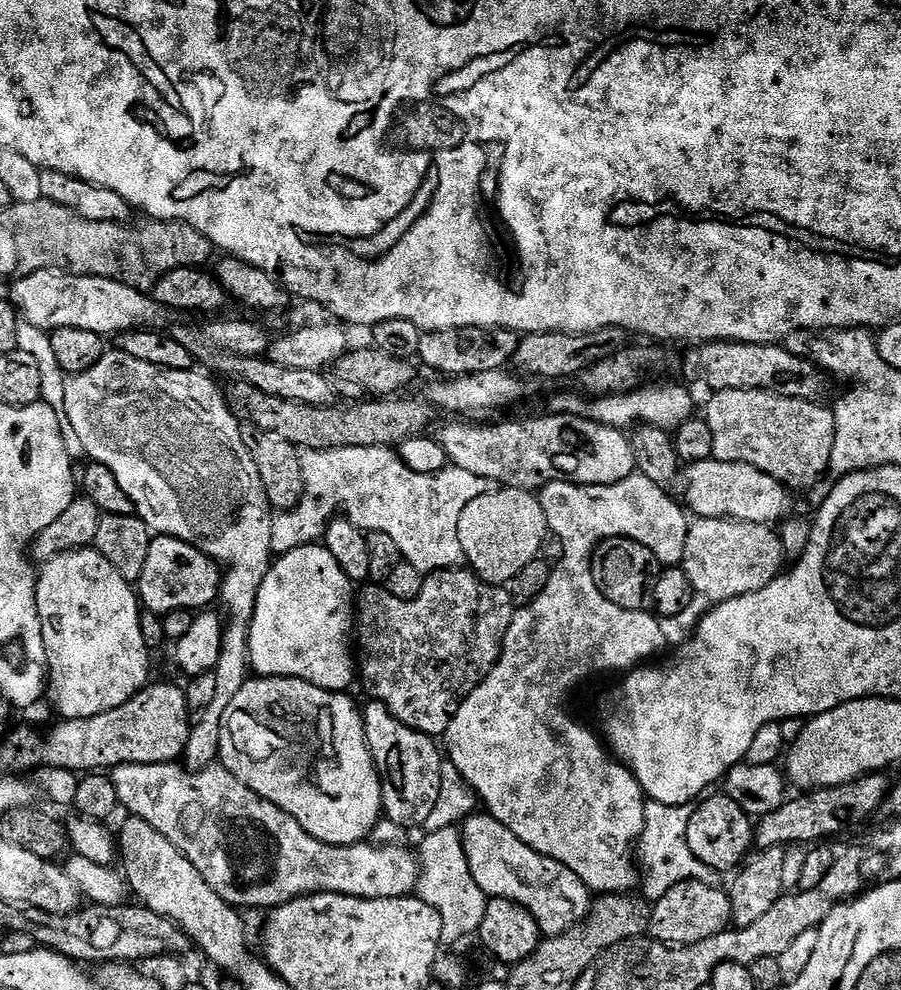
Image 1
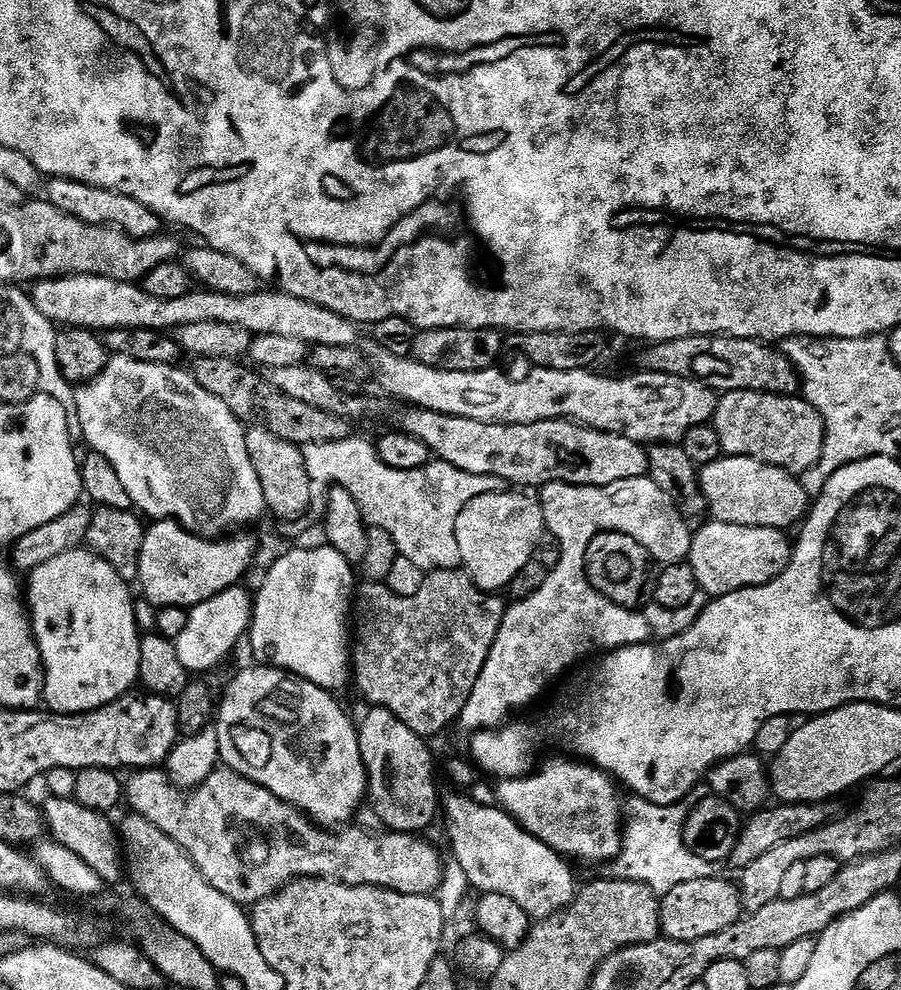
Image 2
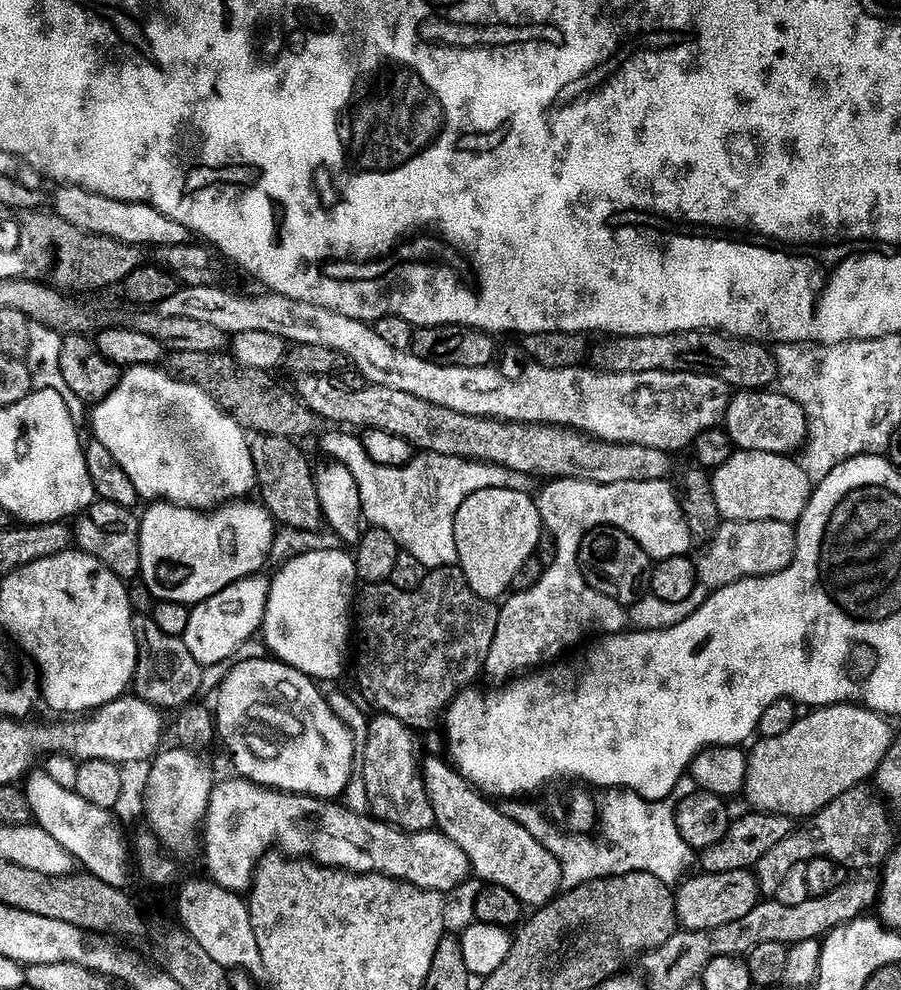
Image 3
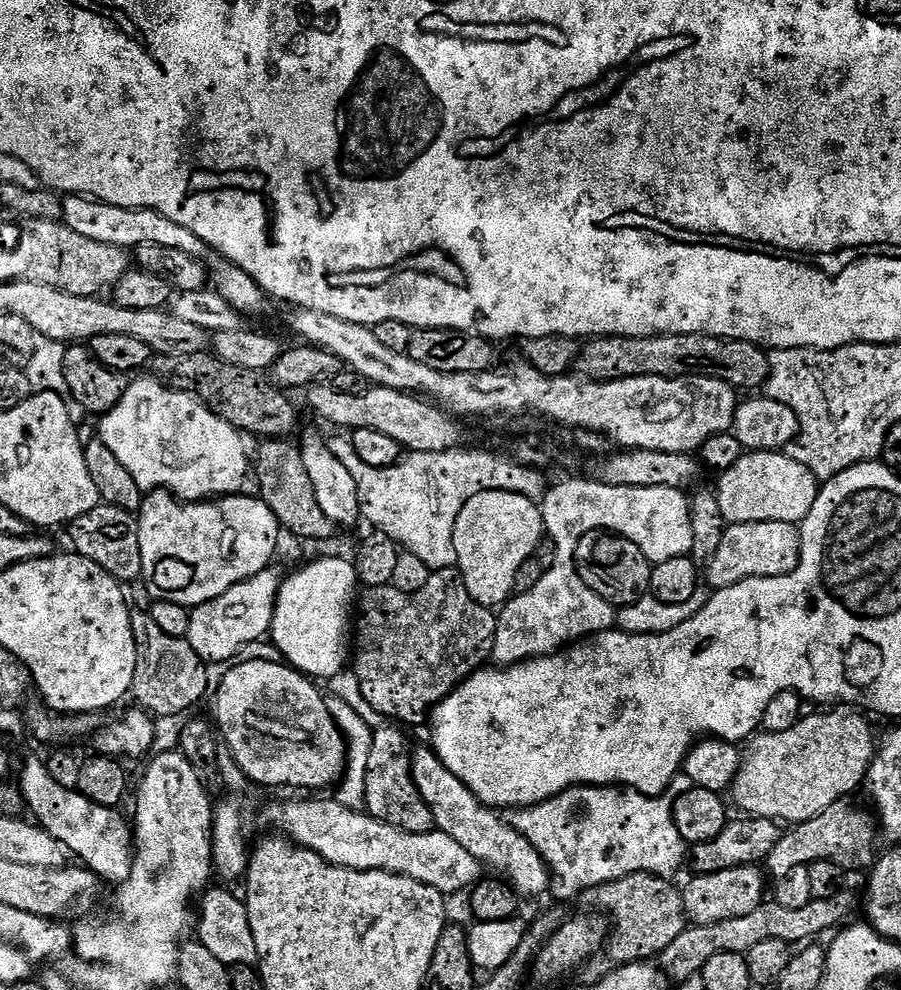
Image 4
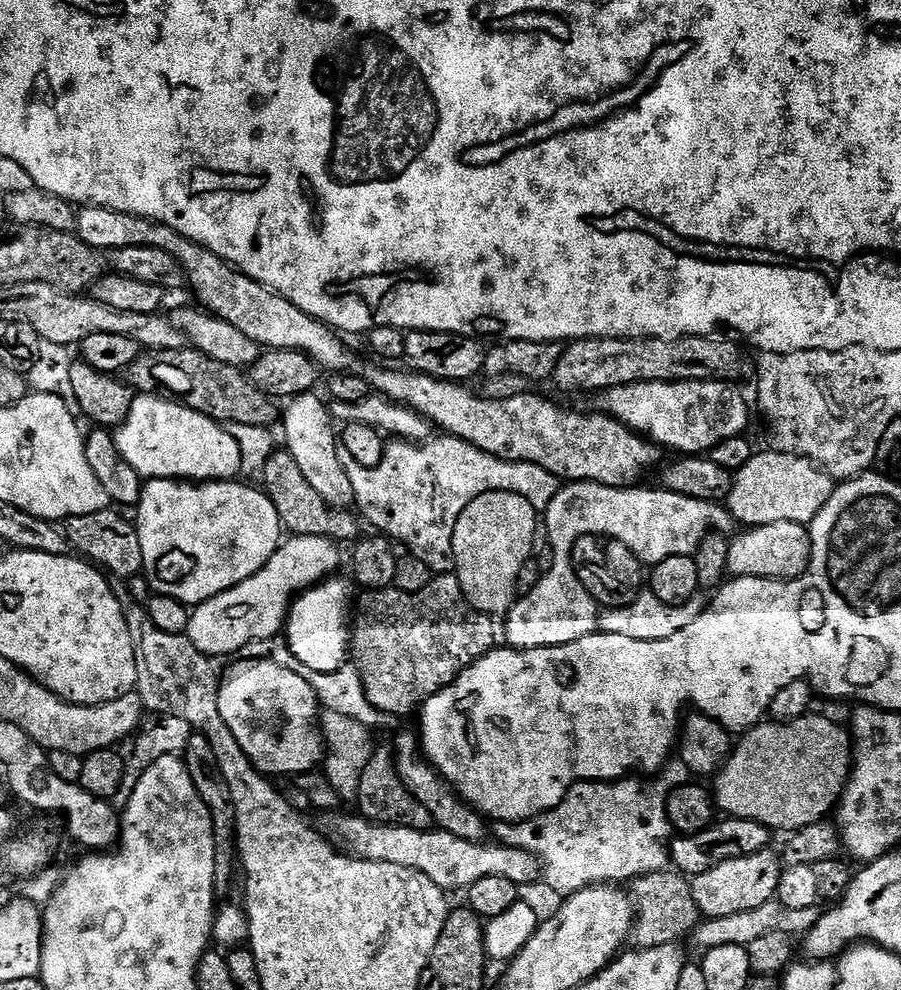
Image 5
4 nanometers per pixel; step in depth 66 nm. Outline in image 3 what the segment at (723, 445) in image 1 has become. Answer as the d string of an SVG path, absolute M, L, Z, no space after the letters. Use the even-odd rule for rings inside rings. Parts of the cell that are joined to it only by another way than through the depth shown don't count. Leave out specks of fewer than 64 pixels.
M740 390L728 403L726 431L733 445L742 452L765 452L791 457L807 445L808 415L779 390Z

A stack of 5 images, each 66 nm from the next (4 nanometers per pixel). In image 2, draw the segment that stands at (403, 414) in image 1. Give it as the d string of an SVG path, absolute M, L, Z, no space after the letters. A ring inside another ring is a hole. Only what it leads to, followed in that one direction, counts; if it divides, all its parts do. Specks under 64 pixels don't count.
M199 358L195 364L194 375L202 390L214 394L218 402L226 402L228 409L245 426L265 428L270 434L301 446L342 442L353 435L353 425L349 421L326 414L326 410L318 410L318 406L306 406L306 402L286 398L282 390L275 388L265 375L247 363L230 358Z

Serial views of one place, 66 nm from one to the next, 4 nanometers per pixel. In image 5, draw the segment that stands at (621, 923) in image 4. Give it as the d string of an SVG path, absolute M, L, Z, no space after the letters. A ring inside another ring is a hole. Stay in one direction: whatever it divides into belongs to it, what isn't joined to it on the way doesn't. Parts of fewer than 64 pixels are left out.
M665 870L638 876L630 884L630 899L634 909L631 943L637 949L657 948L683 941L696 931L702 917L694 902L689 877L675 871Z

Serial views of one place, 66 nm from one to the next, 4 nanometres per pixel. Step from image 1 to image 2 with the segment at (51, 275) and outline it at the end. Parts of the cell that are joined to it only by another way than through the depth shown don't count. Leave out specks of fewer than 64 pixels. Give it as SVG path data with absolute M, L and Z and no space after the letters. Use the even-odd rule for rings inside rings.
M62 276L59 280L35 281L36 288L30 296L30 303L38 306L38 310L57 326L69 328L90 328L109 332L115 328L137 328L138 330L154 330L171 333L182 326L194 326L198 322L226 322L226 326L240 326L242 330L251 332L253 337L266 334L279 334L281 338L298 338L304 344L315 346L344 346L351 348L357 343L357 325L344 316L334 314L314 302L299 300L289 292L279 290L261 290L246 298L234 298L226 294L218 294L207 290L193 290L182 298L153 298L146 294L139 283L127 284L101 276Z

